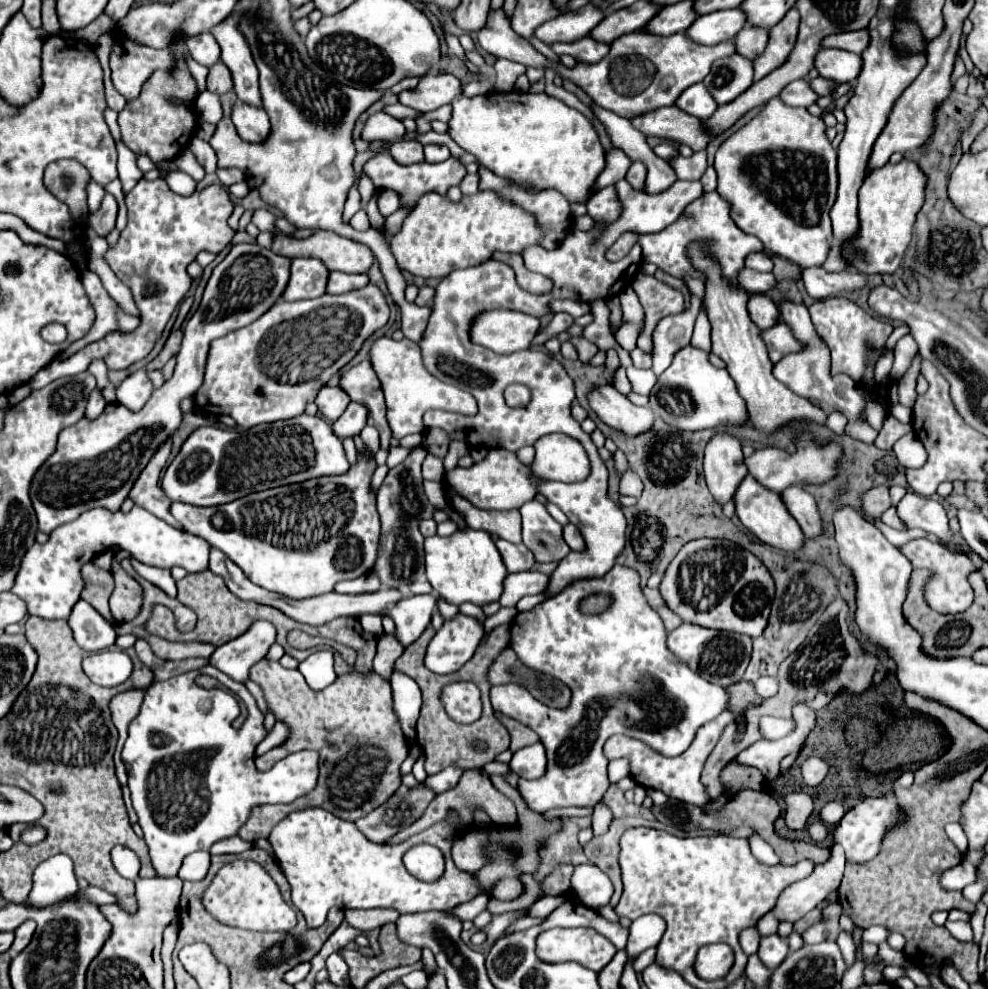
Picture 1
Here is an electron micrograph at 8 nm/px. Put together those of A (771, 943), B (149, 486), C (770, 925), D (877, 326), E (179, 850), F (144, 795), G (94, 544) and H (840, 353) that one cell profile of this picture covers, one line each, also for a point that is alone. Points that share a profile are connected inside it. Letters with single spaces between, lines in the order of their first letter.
A
B
C
D H
E F
G

